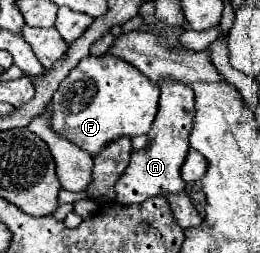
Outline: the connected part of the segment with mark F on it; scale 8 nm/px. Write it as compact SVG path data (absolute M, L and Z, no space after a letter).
M107 54L105 58L87 56L71 70L71 74L59 84L47 118L49 128L85 150L89 156L97 156L107 144L119 138L135 138L149 134L157 114L159 88L139 70L133 70L121 58Z

